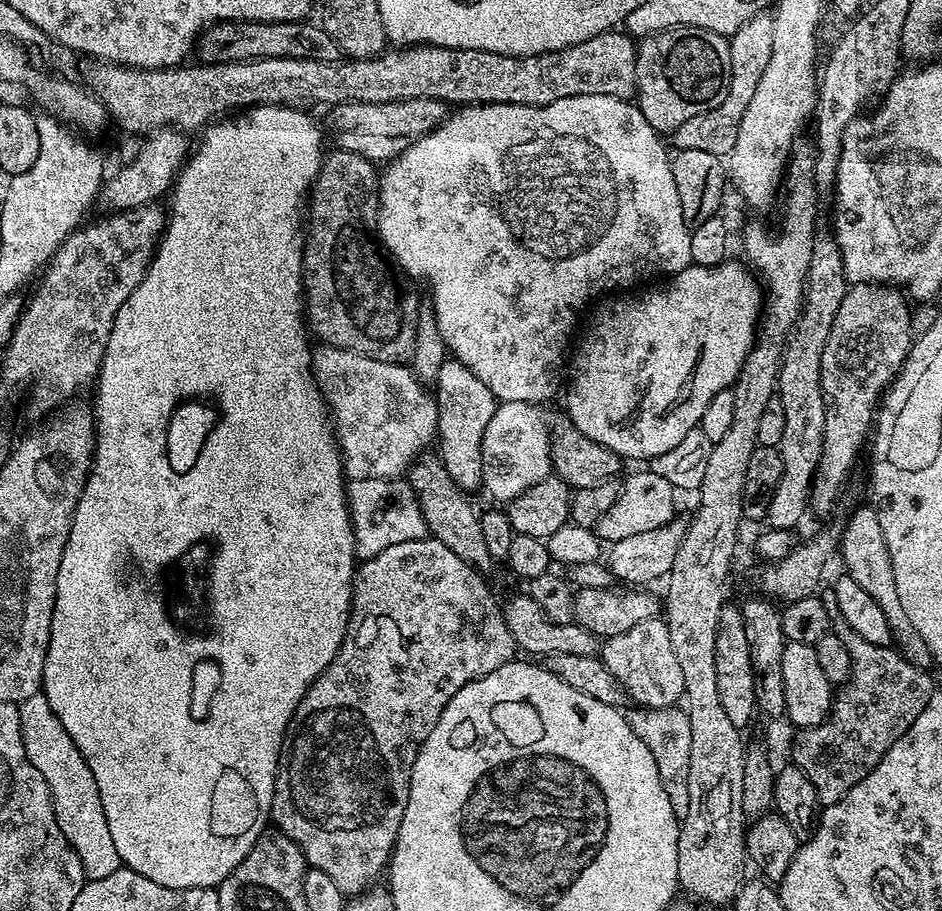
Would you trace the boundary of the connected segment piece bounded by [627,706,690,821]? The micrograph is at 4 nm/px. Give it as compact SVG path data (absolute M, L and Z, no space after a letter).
M673 706L671 708L642 708L633 707L633 712L627 713L628 724L650 746L650 754L654 754L654 766L658 766L658 774L662 778L662 790L666 790L666 798L670 798L670 810L674 810L677 821L686 818L686 810L690 806L690 722L688 714L683 707Z

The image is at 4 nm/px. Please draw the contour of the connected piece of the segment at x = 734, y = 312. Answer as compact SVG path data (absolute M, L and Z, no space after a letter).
M725 262L714 266L698 266L691 263L680 272L669 275L665 279L668 281L660 289L648 288L645 292L632 290L627 294L620 294L617 300L605 299L600 302L605 302L605 304L597 306L596 317L588 324L588 333L580 341L578 341L579 339L575 341L574 351L570 356L572 381L568 384L566 415L573 426L582 430L582 434L586 434L586 438L594 438L594 442L614 450L614 454L618 454L625 461L650 462L658 454L666 454L666 450L674 450L674 446L678 446L678 442L682 442L682 438L686 438L686 434L690 434L690 430L694 430L699 425L706 406L710 406L710 398L714 398L714 394L718 394L723 388L732 388L735 385L748 357L748 352L752 349L754 337L757 335L758 325L762 319L762 285L743 263L740 264Z

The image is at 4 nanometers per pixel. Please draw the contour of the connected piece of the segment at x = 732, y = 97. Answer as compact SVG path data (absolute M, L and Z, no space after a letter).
M761 14L744 25L731 36L730 46L730 86L726 98L722 98L722 106L714 106L714 110L706 110L702 114L694 114L687 122L682 122L678 130L671 133L670 144L676 150L706 150L706 154L724 158L731 153L734 141L738 138L738 126L742 122L742 114L746 114L746 106L750 106L750 98L754 98L754 90L766 70L766 62L770 62L772 49L772 16Z

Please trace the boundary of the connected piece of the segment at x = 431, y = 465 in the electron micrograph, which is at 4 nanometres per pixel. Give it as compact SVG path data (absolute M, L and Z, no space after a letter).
M421 455L420 459L408 469L406 479L411 488L416 492L416 497L422 510L422 518L426 522L431 539L442 542L442 546L450 546L458 558L462 558L466 563L481 573L488 574L494 567L494 561L490 550L486 550L484 535L480 529L481 517L476 517L476 512L472 509L469 493L446 474L446 466L442 466L439 455Z

